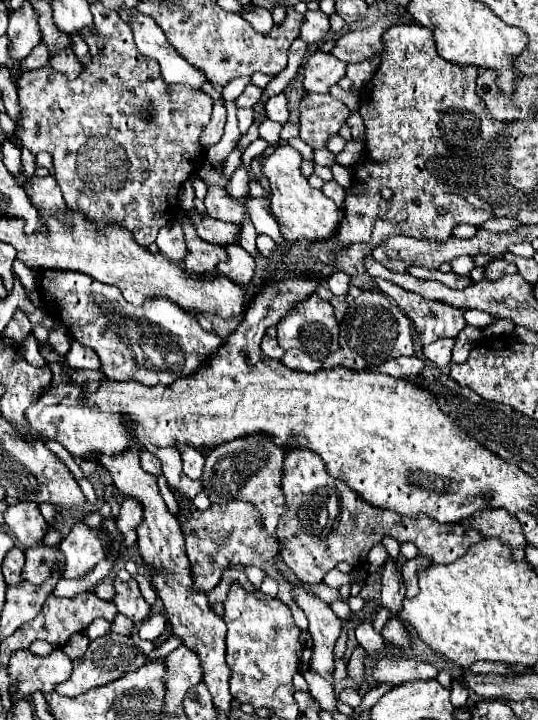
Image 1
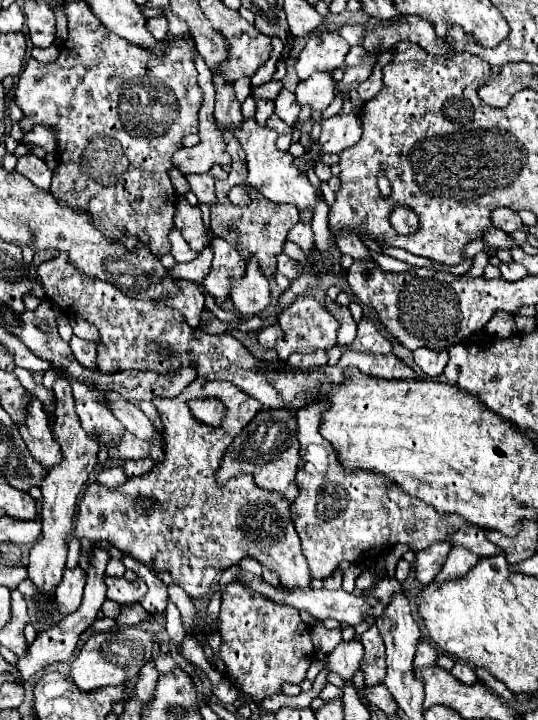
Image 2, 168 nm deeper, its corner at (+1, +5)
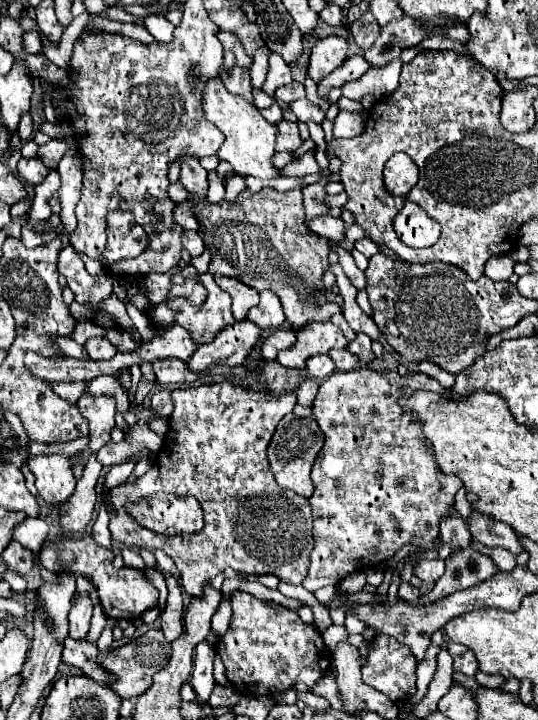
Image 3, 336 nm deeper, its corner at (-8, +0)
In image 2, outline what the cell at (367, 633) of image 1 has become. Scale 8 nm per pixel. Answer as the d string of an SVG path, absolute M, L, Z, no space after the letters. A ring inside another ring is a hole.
M374 624L360 636L360 642L364 646L364 658L362 658L362 672L366 686L380 684L386 676L386 654L382 636L378 634L378 628Z

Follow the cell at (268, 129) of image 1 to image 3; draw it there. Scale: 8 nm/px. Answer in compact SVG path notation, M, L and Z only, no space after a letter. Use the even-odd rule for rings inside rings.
M281 121L277 125L279 133L277 133L277 143L275 143L275 151L295 151L303 141L299 137L299 129L295 123L289 121Z

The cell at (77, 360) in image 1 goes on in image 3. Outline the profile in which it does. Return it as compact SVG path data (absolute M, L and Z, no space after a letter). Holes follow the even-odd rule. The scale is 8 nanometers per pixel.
M99 337L89 339L89 341L85 343L85 349L87 349L87 353L89 353L89 357L91 357L93 361L111 359L111 357L117 353L117 347L115 347L109 339L99 339Z

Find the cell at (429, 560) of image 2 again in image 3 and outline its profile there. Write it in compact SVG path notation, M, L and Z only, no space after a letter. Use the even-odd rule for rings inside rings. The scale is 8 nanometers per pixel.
M451 507L451 513L447 517L443 517L443 521L439 525L439 531L441 531L441 541L447 543L453 551L455 549L465 549L471 543L471 533L467 529L467 519L461 517L461 513L455 507Z

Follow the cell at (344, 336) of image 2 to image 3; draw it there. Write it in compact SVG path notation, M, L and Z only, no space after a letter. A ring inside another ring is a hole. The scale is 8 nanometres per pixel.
M357 333L357 339L349 343L347 347L353 355L359 357L361 363L371 363L375 359L373 351L371 351L371 339L365 335L365 333Z

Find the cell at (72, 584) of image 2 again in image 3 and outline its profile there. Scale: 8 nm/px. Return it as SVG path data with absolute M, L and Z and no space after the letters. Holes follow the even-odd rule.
M79 593L77 603L69 611L69 637L73 637L75 641L83 641L87 637L91 611L93 611L93 605L89 599L89 593Z

